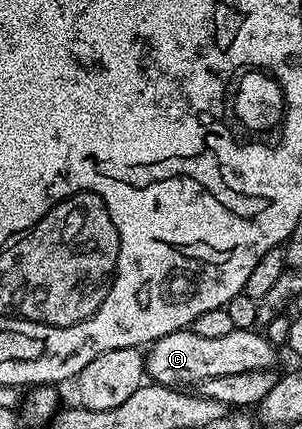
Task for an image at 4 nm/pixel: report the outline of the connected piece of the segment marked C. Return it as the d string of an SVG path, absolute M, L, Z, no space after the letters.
M235 328L222 338L201 338L201 334L184 330L165 334L146 349L148 381L168 386L198 385L209 378L222 378L224 374L245 374L245 370L274 369L276 345L267 341L262 331Z

